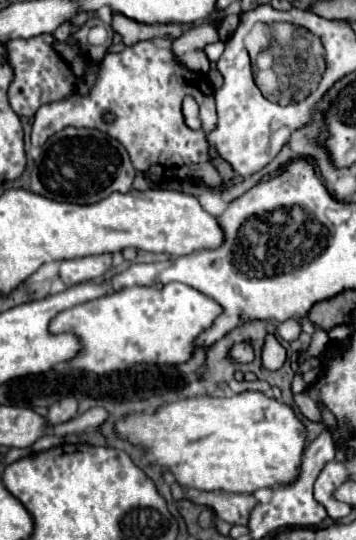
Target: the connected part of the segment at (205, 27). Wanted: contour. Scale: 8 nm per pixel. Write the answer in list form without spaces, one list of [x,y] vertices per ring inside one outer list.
[[[211,21],[211,23],[191,27],[191,29],[183,31],[181,37],[171,41],[171,51],[173,51],[175,59],[183,67],[187,67],[187,69],[191,69],[195,73],[207,73],[209,71],[209,59],[205,57],[203,47],[207,43],[219,41],[215,25],[217,23]]]

